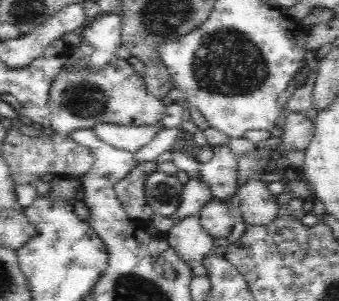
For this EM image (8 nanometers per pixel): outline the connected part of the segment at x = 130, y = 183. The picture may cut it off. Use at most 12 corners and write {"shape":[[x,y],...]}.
{"shape":[[155,162],[134,165],[116,186],[123,211],[136,222],[147,221],[152,209],[145,195],[146,177]]}

